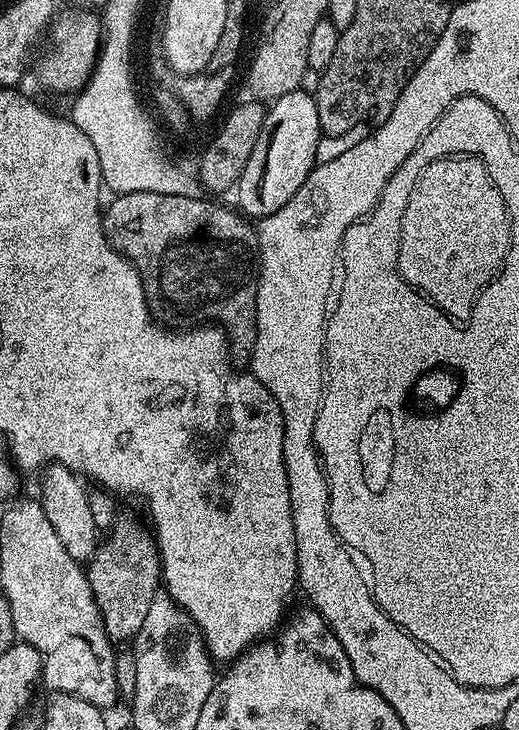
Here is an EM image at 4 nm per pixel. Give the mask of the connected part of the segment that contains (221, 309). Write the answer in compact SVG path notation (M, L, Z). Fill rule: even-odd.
M134 192L117 195L112 199L116 200L110 201L109 204L107 201L106 207L102 212L104 218L104 237L111 242L114 251L119 252L121 256L125 256L134 267L139 268L140 277L144 283L145 292L148 295L149 307L155 313L160 314L166 308L188 308L193 304L197 296L201 296L200 302L204 306L207 305L207 314L216 320L220 320L221 323L219 322L219 325L228 338L228 347L234 353L235 359L237 361L244 360L244 362L251 361L254 342L256 341L256 295L258 294L258 286L260 285L260 247L258 246L258 238L256 237L256 228L253 225L248 225L251 223L239 211L233 210L231 212L230 209L223 208L220 204L211 204L208 198L188 198L171 196L164 193ZM162 264L165 264L164 284L152 284L152 282L158 282L154 276L156 276L156 272L160 270Z

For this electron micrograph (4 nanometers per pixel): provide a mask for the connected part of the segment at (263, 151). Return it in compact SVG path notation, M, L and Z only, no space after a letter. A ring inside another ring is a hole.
M297 90L271 101L264 113L262 134L258 134L258 142L254 142L254 154L250 154L250 162L246 162L246 170L242 170L240 182L234 189L236 200L240 203L239 211L248 218L263 218L282 210L282 206L286 206L286 202L290 202L290 198L294 198L294 194L302 190L302 182L306 182L306 178L316 167L316 151L320 148L320 140L322 141L322 133L318 122L318 106L313 93Z

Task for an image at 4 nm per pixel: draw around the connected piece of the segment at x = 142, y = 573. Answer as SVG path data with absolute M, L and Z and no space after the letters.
M121 515L86 564L94 602L113 642L135 641L154 598L162 592L160 551L156 548L155 535L145 525L144 528L134 517Z

